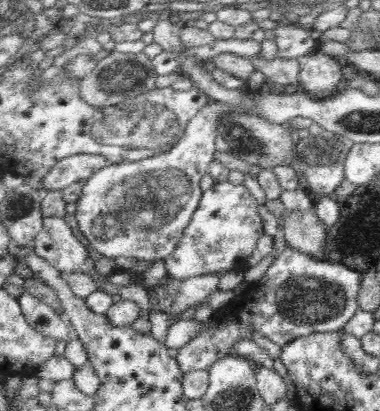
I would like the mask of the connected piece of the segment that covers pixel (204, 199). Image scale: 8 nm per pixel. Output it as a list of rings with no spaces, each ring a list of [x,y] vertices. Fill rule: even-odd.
[[[215,183],[212,188],[201,192],[184,236],[177,243],[176,250],[164,258],[167,277],[184,281],[208,274],[222,276],[232,270],[244,272],[248,268],[247,259],[264,234],[263,220],[250,191],[243,184]]]

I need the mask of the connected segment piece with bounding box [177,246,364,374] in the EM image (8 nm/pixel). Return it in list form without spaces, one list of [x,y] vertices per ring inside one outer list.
[[[288,246],[282,255],[274,260],[261,280],[250,285],[247,291],[238,297],[237,306],[234,309],[230,307],[227,311],[214,312],[208,321],[210,323],[208,330],[199,332],[196,338],[178,349],[178,367],[183,374],[190,372],[190,370],[208,370],[210,364],[214,364],[216,360],[236,354],[234,344],[240,338],[252,340],[252,332],[259,332],[270,341],[284,346],[293,338],[342,330],[360,309],[358,294],[362,290],[362,282],[364,282],[364,276],[361,271],[348,269],[344,265],[330,265],[327,261],[317,261],[315,258],[304,253],[298,253]]]

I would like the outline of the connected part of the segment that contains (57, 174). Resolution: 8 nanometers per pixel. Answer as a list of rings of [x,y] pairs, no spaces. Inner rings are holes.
[[[79,154],[59,160],[42,177],[41,188],[44,193],[50,190],[62,190],[70,184],[88,179],[97,170],[110,164],[106,157],[98,154]]]

